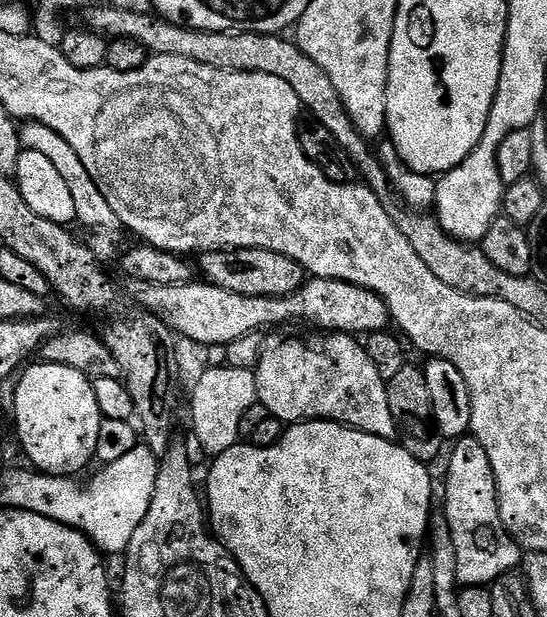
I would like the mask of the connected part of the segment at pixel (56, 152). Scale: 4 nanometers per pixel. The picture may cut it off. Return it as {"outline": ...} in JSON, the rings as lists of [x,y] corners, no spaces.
{"outline":[[[26,122],[20,128],[20,141],[24,150],[36,151],[46,156],[58,168],[59,175],[66,180],[67,187],[70,188],[71,199],[74,200],[76,222],[79,225],[82,224],[109,241],[119,238],[121,233],[124,234],[125,228],[122,221],[112,211],[110,203],[99,191],[99,187],[95,186],[95,181],[91,179],[91,175],[88,174],[75,149],[58,132],[37,122]]]}

